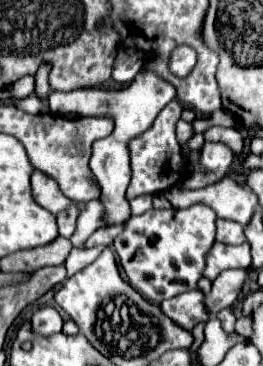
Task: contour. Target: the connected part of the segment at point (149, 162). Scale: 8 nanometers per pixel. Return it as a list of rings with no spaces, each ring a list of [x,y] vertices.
[[[172,100],[164,110],[156,116],[150,130],[130,142],[130,156],[132,156],[132,180],[128,186],[128,200],[140,194],[160,194],[168,188],[176,186],[186,170],[186,160],[180,152],[180,144],[176,140],[176,122],[180,120],[182,106],[178,100]]]

